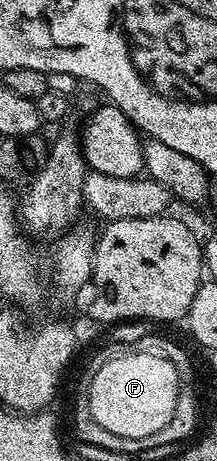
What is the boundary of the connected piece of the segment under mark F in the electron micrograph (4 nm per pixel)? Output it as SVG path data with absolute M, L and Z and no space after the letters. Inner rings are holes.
M127 351L107 362L95 374L89 388L91 414L103 430L117 436L118 441L140 442L155 430L163 430L175 414L175 402L183 381L168 355L156 352Z

